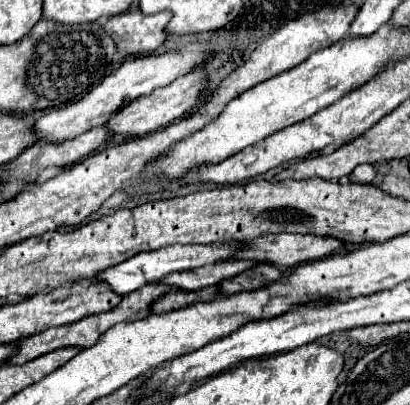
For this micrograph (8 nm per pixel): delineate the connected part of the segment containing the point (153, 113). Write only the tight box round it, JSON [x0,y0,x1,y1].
[105,71,205,137]

